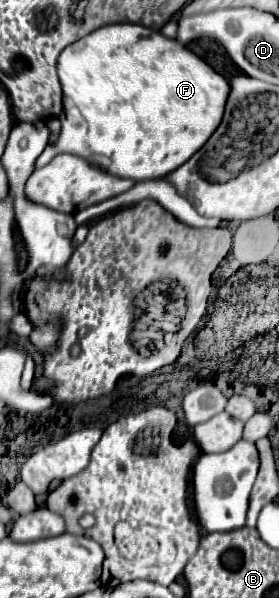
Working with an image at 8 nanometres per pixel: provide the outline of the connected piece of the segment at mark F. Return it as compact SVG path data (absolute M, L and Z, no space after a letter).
M137 23L105 25L105 27L97 29L97 31L91 31L87 37L81 37L79 41L71 43L69 47L65 47L61 51L61 55L57 59L57 73L59 73L59 81L61 81L61 87L63 87L63 113L59 115L59 119L61 119L61 135L59 135L59 141L55 145L47 147L41 153L35 167L47 165L57 153L73 153L73 155L79 155L79 157L105 155L105 157L111 159L109 173L113 173L117 177L125 177L125 179L133 179L133 181L147 181L147 179L165 177L167 173L175 171L185 161L189 161L191 155L213 135L213 131L219 127L219 123L223 119L225 103L227 103L227 97L229 97L229 81L223 75L219 75L215 69L211 69L203 59L199 59L195 53L191 53L179 41L167 39L159 31L151 31L149 27L143 27L143 25L137 25Z

